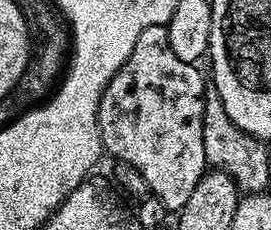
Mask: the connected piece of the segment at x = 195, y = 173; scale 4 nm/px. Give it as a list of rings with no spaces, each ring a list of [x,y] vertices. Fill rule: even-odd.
[[[160,24],[159,26],[147,26],[143,30],[143,34],[139,34],[139,38],[135,42],[135,46],[131,50],[131,54],[129,55],[127,60],[123,62],[121,68],[118,69],[118,71],[114,73],[112,77],[110,77],[109,84],[106,85],[104,90],[101,92],[101,101],[99,102],[99,108],[97,110],[97,125],[99,126],[99,134],[101,135],[102,149],[104,149],[104,151],[108,153],[108,155],[110,152],[110,154],[113,155],[115,158],[114,161],[120,162],[122,164],[129,164],[135,170],[139,170],[139,174],[143,174],[143,178],[145,179],[148,191],[152,193],[152,195],[158,196],[169,214],[176,214],[181,211],[182,206],[184,206],[184,204],[187,202],[187,198],[191,196],[191,190],[195,188],[199,178],[201,177],[201,175],[204,175],[207,170],[207,161],[205,159],[205,134],[207,131],[207,125],[205,125],[205,84],[207,88],[207,82],[206,79],[204,82],[204,80],[201,78],[201,72],[199,69],[200,67],[198,67],[197,64],[188,64],[187,62],[183,62],[183,58],[179,58],[177,55],[175,55],[175,50],[171,50],[171,46],[169,45],[169,29],[168,27],[166,27],[166,25]]]

